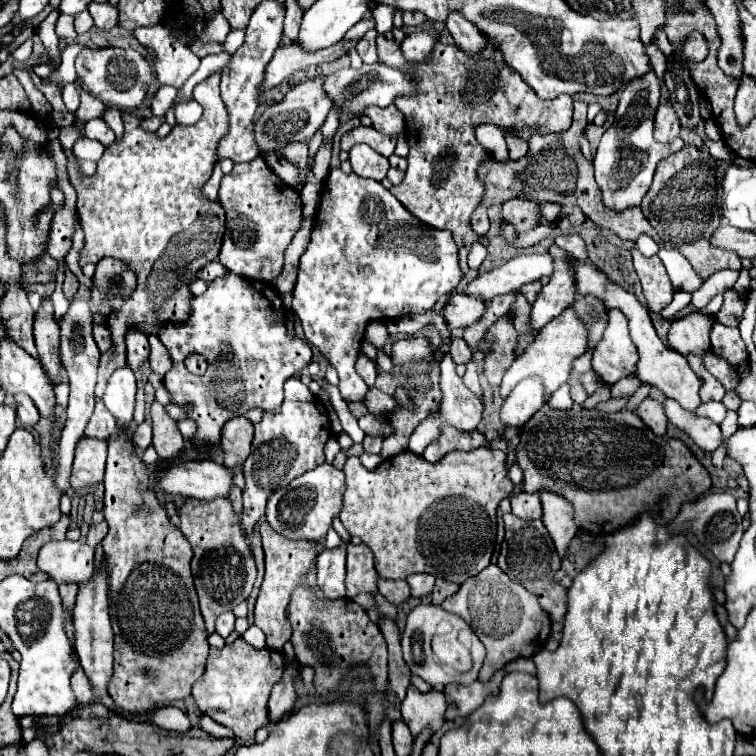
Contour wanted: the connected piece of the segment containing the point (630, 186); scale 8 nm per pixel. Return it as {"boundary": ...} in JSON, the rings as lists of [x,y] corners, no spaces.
{"boundary":[[[654,69],[632,79],[620,93],[620,103],[614,115],[612,127],[602,135],[596,157],[594,157],[594,173],[596,183],[602,189],[604,205],[610,209],[626,209],[640,205],[644,195],[650,189],[656,165],[668,155],[682,149],[680,137],[672,143],[658,143],[654,139],[654,115],[660,101],[660,79]]]}

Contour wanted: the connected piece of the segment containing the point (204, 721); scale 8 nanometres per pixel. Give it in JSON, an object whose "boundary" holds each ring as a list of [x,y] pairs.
{"boundary":[[[202,715],[202,719],[200,719],[200,727],[202,727],[206,733],[214,735],[214,737],[230,737],[230,739],[234,739],[234,733],[232,733],[230,729],[220,727],[220,725],[218,725],[216,721],[212,721],[210,717],[204,717],[204,715]]]}

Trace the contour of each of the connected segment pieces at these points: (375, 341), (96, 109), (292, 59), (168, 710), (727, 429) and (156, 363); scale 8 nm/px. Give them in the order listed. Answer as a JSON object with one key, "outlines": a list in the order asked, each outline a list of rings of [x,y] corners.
{"outlines":[[[[372,321],[368,325],[368,329],[366,329],[366,341],[370,341],[376,349],[382,349],[386,345],[388,335],[390,333],[388,333],[388,329],[386,329],[386,325],[382,321]]],[[[78,83],[76,87],[82,91],[82,103],[80,103],[80,109],[74,113],[74,127],[78,127],[78,129],[82,131],[82,125],[88,123],[90,119],[94,119],[94,117],[104,117],[106,105],[104,105],[102,101],[98,101],[96,97],[92,97],[90,93],[86,93],[80,83]]],[[[362,29],[362,33],[358,37],[354,37],[354,39],[344,37],[336,45],[332,45],[328,49],[318,49],[318,51],[304,51],[296,43],[294,45],[288,45],[288,47],[276,49],[276,57],[272,57],[272,61],[268,65],[264,89],[272,89],[272,87],[280,85],[286,77],[290,77],[290,73],[294,73],[298,69],[306,69],[310,65],[330,63],[330,61],[346,55],[350,49],[354,49],[358,45],[358,41],[360,41],[360,37],[364,33],[366,33],[366,29]]],[[[168,705],[164,709],[156,709],[152,715],[150,715],[150,721],[168,729],[168,731],[176,731],[176,733],[188,733],[190,731],[190,719],[188,715],[174,707],[174,705]]],[[[732,410],[727,411],[724,421],[720,424],[722,435],[725,438],[730,437],[737,431],[738,428],[737,418],[738,416],[736,412]]],[[[148,337],[148,339],[150,339],[150,357],[148,357],[148,363],[150,363],[154,373],[164,375],[172,367],[172,359],[170,359],[166,347],[160,343],[158,337]]]]}

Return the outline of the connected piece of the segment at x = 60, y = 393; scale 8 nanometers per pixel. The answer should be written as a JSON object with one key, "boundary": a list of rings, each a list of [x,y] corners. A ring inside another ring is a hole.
{"boundary":[[[68,381],[58,383],[54,391],[56,391],[56,405],[66,409],[66,405],[68,405]]]}

